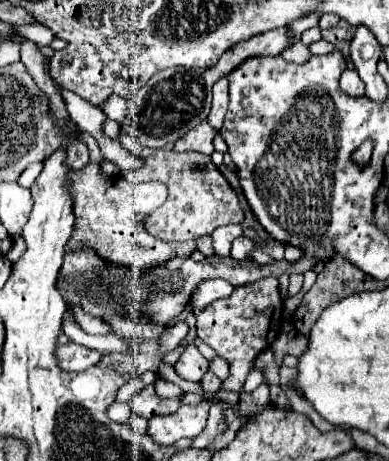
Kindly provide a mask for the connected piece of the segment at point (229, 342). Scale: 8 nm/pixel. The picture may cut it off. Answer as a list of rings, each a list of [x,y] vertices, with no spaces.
[[[262,278],[248,286],[236,286],[228,298],[212,302],[196,318],[198,338],[216,350],[218,356],[226,358],[230,364],[230,376],[222,382],[224,390],[240,392],[248,372],[252,370],[254,358],[266,350],[282,328],[284,302],[278,288],[278,278]]]

